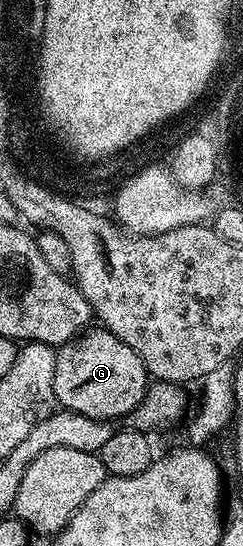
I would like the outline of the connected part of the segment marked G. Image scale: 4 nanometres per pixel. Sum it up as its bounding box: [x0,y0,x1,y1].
[53,329,149,421]

